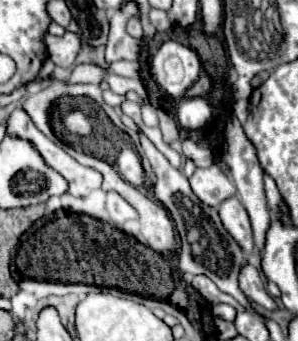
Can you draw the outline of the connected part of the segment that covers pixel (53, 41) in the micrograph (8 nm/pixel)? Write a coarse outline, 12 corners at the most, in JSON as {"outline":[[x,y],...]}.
{"outline":[[45,32],[45,46],[57,66],[67,68],[79,54],[81,40],[65,32]]}

